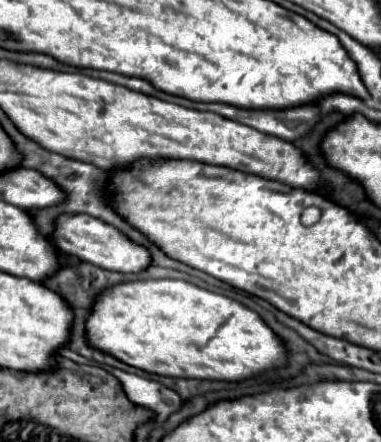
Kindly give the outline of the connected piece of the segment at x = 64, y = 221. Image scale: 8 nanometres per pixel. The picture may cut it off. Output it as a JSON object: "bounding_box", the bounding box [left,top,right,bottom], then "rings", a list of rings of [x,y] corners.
{"bounding_box":[55,214,153,274],"rings":[[[77,214],[71,218],[59,218],[57,230],[55,230],[55,246],[59,246],[59,252],[73,254],[73,256],[81,258],[83,262],[91,262],[99,268],[123,272],[123,274],[139,274],[153,264],[153,256],[151,256],[147,246],[133,242],[115,226],[105,224],[105,222],[91,218],[87,214]]]}

